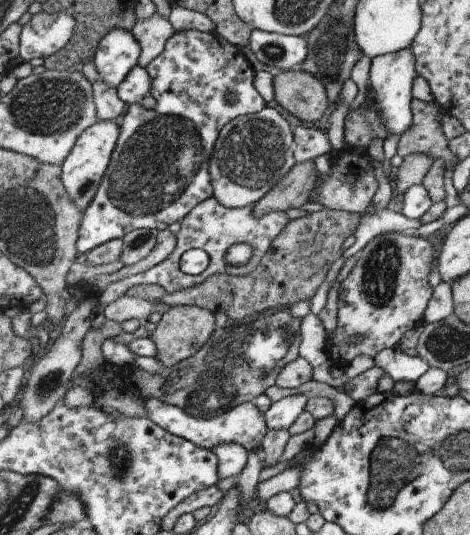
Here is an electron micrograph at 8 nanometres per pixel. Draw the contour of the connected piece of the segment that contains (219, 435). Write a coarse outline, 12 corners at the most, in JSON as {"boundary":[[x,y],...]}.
{"boundary":[[155,398],[149,417],[214,450],[239,443],[264,457],[265,414],[253,402],[202,418]]}

